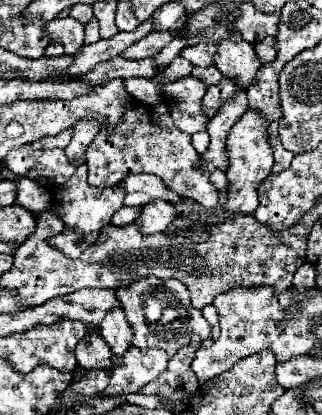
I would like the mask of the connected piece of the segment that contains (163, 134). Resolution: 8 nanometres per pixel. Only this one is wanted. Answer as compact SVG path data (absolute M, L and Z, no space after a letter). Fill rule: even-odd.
M134 105L126 109L124 121L116 125L116 131L110 135L108 131L100 131L96 141L86 153L88 165L88 183L98 189L112 187L120 183L130 173L150 173L164 181L164 185L178 193L182 199L198 201L204 207L214 207L220 199L220 193L210 183L210 173L196 169L196 161L200 155L192 147L190 135L180 133L176 125L172 125L170 115L160 115L148 105ZM126 131L132 131L128 137Z

